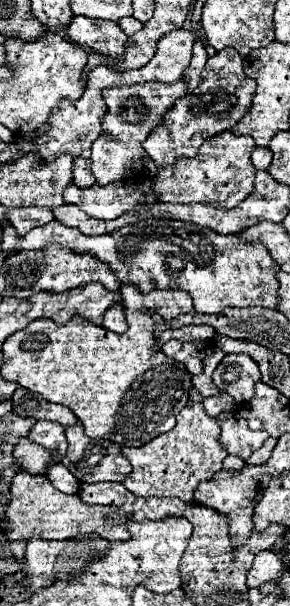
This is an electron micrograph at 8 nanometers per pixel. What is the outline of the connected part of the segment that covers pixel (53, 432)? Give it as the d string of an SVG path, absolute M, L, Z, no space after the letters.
M39 420L39 422L33 426L33 430L31 430L31 434L29 434L29 440L35 442L35 444L45 446L47 450L51 450L55 462L59 462L59 460L65 456L67 440L65 440L65 428L63 428L61 424Z

